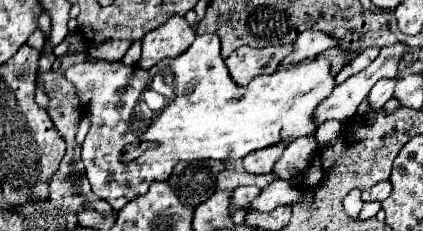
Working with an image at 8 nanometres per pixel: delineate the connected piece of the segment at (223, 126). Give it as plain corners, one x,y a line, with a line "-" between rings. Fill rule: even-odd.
203,34
197,36
195,42
179,56
175,58
163,58
149,70
141,70
137,64
123,64
123,62
95,62
95,64
73,64
67,68
65,78
77,88
77,96
83,108
83,114
91,120
91,128
85,136
85,142
81,146
81,160
85,164
87,178
91,182
91,190
97,198
107,200
113,210
121,210
127,202
131,202
137,196
147,194
149,184
153,180
167,180
171,170
177,162
185,160
239,160
245,158
245,154
273,146
281,140
295,140
301,136
315,134
313,126
313,108
321,102
321,98
327,98
333,90
335,82
329,74
329,62
327,60
311,60
303,62
303,66
289,66
279,68
277,72
269,76
257,76
247,86
237,86
227,66
219,54
219,36
217,34
-
171,72
175,78
175,100
165,106
161,112
155,112
151,116
149,108
143,106
141,96
145,88
149,86
151,78
155,74
-
149,140
155,142
155,148
149,148
139,156
135,162
121,162
119,154
129,142

